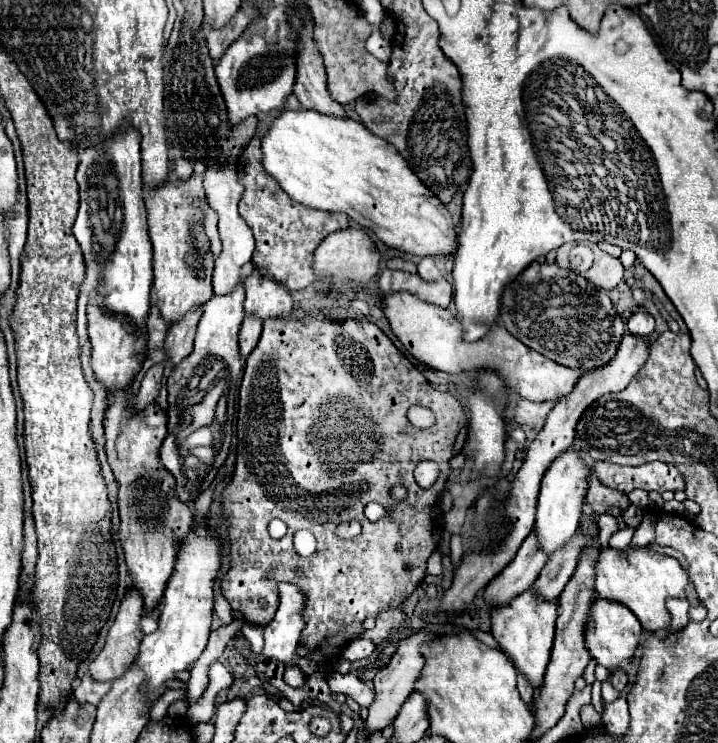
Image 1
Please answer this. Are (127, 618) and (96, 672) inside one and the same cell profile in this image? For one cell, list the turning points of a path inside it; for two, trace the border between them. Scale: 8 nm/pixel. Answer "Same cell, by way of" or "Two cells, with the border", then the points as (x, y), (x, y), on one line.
Same cell, by way of (112, 645)

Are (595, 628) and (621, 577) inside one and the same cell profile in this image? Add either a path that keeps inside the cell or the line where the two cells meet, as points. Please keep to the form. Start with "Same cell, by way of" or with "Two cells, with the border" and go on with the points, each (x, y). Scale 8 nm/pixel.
Two cells, with the border (595, 593), (598, 593), (602, 598), (621, 602), (624, 606), (630, 608), (631, 613), (636, 615), (643, 629)

